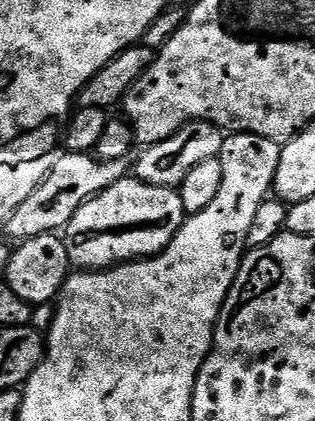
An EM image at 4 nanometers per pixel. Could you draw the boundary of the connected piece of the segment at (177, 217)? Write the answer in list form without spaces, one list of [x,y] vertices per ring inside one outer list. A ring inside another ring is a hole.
[[[134,175],[90,197],[69,219],[63,242],[72,266],[79,271],[109,269],[129,261],[156,257],[177,235],[185,220],[178,188],[157,187]]]

